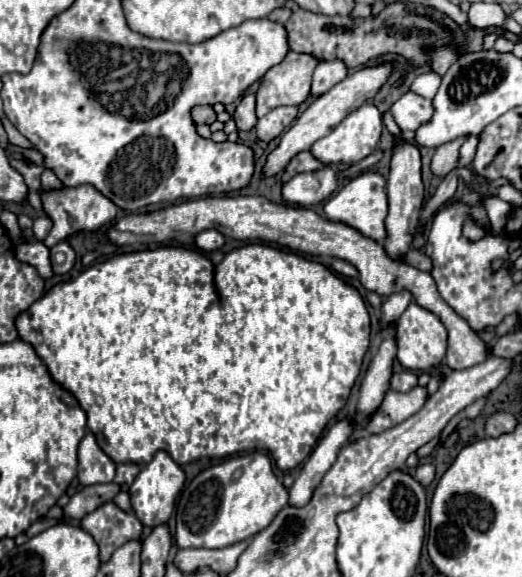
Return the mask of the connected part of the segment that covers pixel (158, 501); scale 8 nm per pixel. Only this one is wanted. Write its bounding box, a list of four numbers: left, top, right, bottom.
[130,450,186,526]

